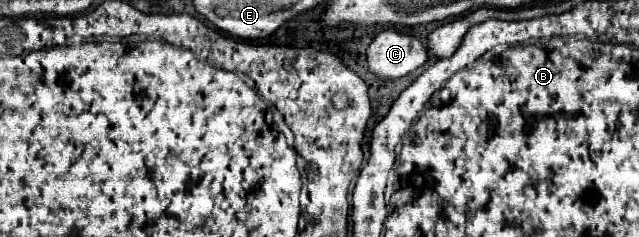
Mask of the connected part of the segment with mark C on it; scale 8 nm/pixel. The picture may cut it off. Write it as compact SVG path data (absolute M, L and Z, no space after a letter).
M397 30L379 32L367 48L367 66L385 80L397 80L429 60L425 42Z

